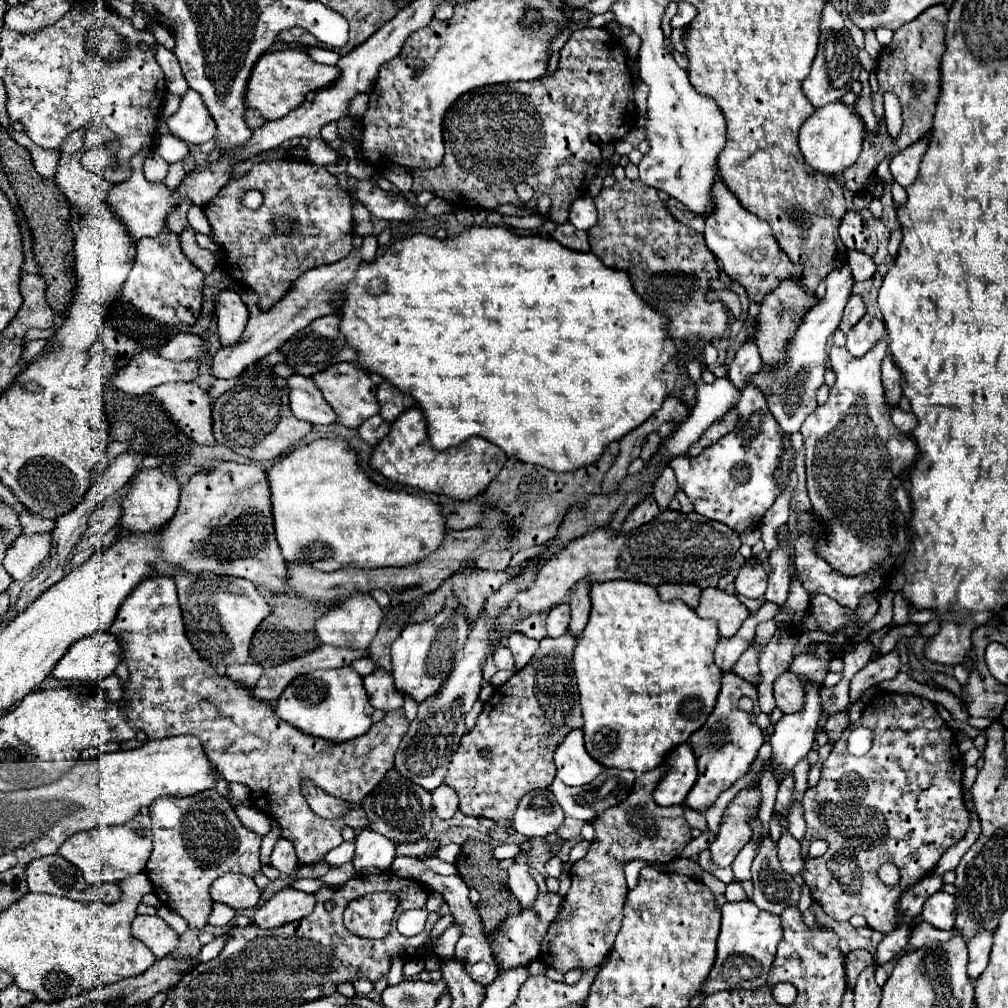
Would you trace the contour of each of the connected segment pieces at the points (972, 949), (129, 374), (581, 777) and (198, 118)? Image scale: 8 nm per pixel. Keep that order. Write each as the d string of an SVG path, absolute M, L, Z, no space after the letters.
M981 931L977 933L969 943L969 965L967 965L967 975L969 979L977 979L989 961L989 951L991 951L991 941L993 941L993 931Z
M141 351L139 355L135 355L135 359L127 361L127 367L123 367L123 371L115 371L107 385L129 395L143 395L157 385L169 381L193 381L197 375L197 361L177 363L161 359L153 351Z
M573 729L555 751L557 777L569 787L583 787L593 783L597 775L605 771L603 765L595 763L583 747L583 731Z
M187 91L181 99L179 111L165 121L171 129L171 135L183 139L185 143L203 143L215 137L215 121L207 115L207 107L203 107L203 99L199 99L197 91Z

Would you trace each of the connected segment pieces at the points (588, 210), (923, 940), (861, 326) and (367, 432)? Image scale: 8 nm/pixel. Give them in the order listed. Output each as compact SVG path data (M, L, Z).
M585 195L577 199L569 209L569 221L581 231L589 231L597 221L597 209L595 209L593 197Z
M919 923L913 931L911 931L911 937L909 937L909 945L919 949L919 947L925 947L925 945L931 945L935 941L947 941L951 939L953 931L939 931L935 927L931 927L931 923Z
M865 315L859 319L859 323L847 333L847 351L855 357L865 355L879 339L885 339L885 323L877 317Z
M375 415L359 427L359 435L369 445L377 445L389 433L389 429L391 429L391 423L387 423L381 415Z

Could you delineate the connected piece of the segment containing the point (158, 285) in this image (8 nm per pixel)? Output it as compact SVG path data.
M167 231L159 237L139 239L133 269L123 285L123 301L131 303L137 313L165 325L193 325L201 315L203 273L185 257L179 237Z

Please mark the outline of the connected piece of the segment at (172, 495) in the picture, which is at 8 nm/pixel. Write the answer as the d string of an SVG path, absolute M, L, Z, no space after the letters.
M161 469L139 471L129 485L129 493L121 499L121 505L123 505L121 527L131 533L159 531L173 519L179 505L179 493L181 493L181 487L169 473L163 473Z

